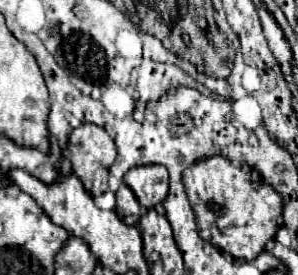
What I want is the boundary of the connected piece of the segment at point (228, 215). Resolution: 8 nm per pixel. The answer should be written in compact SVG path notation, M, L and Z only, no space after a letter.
M217 154L193 162L183 172L183 186L195 212L199 236L233 258L257 258L273 240L277 226L281 224L281 194L267 182L257 184L251 178L251 170L233 166L225 156Z

